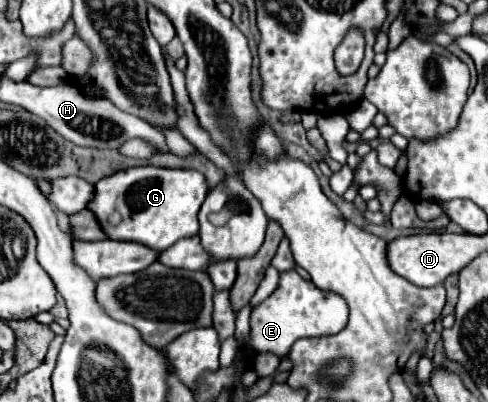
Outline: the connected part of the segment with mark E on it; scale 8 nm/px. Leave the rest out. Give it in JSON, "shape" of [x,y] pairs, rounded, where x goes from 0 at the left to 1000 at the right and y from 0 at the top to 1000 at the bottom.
{"shape":[[[607,672],[578,677],[570,716],[525,766],[533,771],[516,771],[512,784],[514,841],[512,861],[500,871],[504,881],[500,915],[516,905],[516,891],[529,876],[561,876],[570,886],[586,886],[594,876],[594,861],[611,841],[689,831],[713,801],[709,746],[697,731],[684,731],[676,721],[648,716],[635,697],[623,697]]]}

